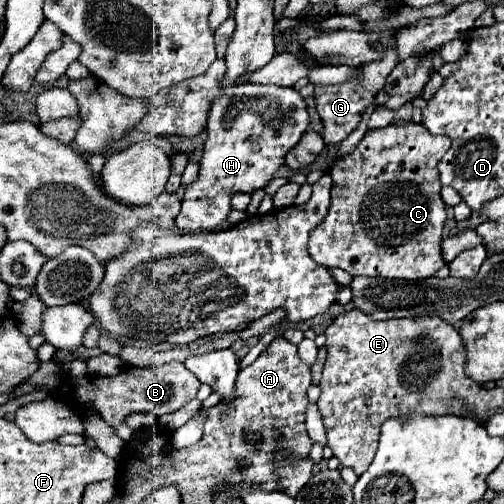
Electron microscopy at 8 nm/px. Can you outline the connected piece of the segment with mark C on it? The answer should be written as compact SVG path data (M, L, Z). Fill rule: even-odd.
M414 121L410 123L392 123L388 127L382 129L370 129L362 141L356 145L356 149L344 157L338 157L334 161L334 167L330 167L330 177L332 177L332 205L330 211L324 219L324 223L320 223L320 227L316 227L316 231L312 231L310 241L308 241L308 251L310 257L328 269L344 269L346 273L350 273L352 277L356 275L366 275L366 277L382 277L382 279L428 279L432 277L438 269L444 267L444 259L442 259L442 251L440 251L440 241L442 241L442 229L444 229L444 221L446 221L446 205L440 197L440 189L442 183L438 179L438 169L436 165L440 163L440 159L446 155L446 151L450 149L450 139L448 137L434 137L428 133L428 129L424 125L418 125Z

